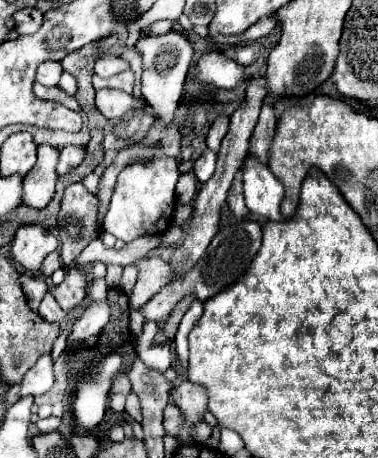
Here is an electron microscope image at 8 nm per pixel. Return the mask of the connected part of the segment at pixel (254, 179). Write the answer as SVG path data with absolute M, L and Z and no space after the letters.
M247 156L243 162L243 180L247 208L253 214L265 216L267 220L283 220L281 202L285 196L285 188L273 176L273 172L257 158Z

